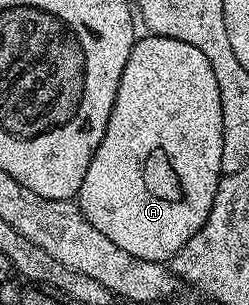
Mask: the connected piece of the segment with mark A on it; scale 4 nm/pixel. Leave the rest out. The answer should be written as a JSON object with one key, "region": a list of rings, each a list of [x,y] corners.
{"region":[[[155,36],[137,37],[130,52],[130,60],[126,60],[126,68],[122,68],[122,80],[118,84],[118,96],[114,100],[114,108],[110,112],[110,120],[94,156],[90,160],[90,168],[86,168],[86,180],[82,180],[82,188],[78,195],[80,210],[102,232],[102,236],[114,240],[118,248],[130,252],[130,256],[142,256],[142,260],[167,263],[176,257],[176,253],[197,234],[206,224],[206,216],[210,216],[210,208],[214,204],[216,189],[220,187],[222,171],[222,144],[224,143],[224,125],[222,124],[222,100],[219,99],[217,81],[210,63],[198,48],[173,38],[157,38]]]}

